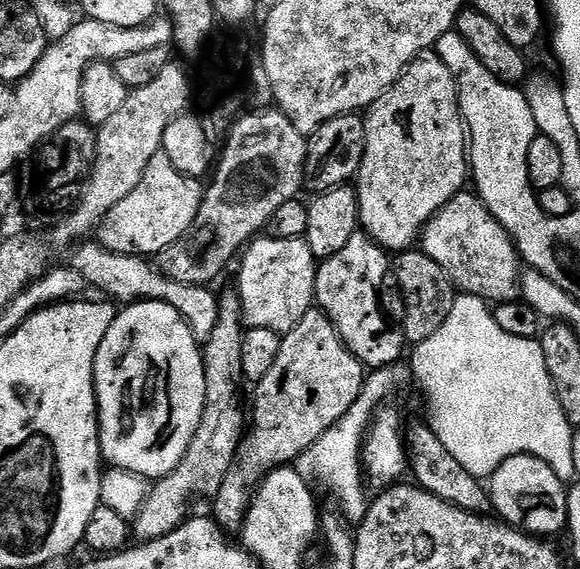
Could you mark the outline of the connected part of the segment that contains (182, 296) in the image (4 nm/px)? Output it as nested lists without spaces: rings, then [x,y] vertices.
[[[91,241],[80,242],[70,252],[72,255],[69,259],[69,266],[77,273],[81,273],[81,277],[85,277],[88,288],[96,287],[97,290],[104,291],[109,298],[116,299],[116,301],[111,301],[119,305],[130,305],[140,301],[167,303],[184,319],[196,337],[205,337],[213,333],[219,316],[219,300],[216,292],[211,292],[210,286],[181,285],[160,274],[152,264],[150,267],[147,264],[150,262],[144,256],[121,255],[116,251],[107,250],[98,241],[87,242]]]

